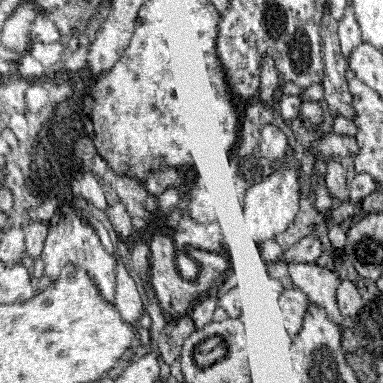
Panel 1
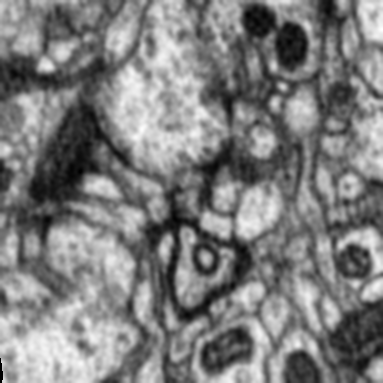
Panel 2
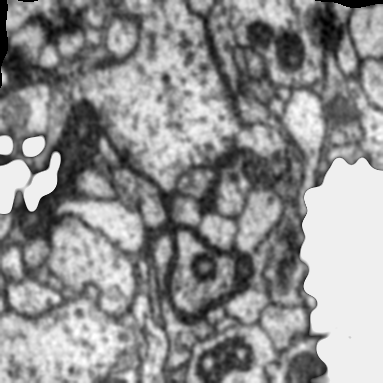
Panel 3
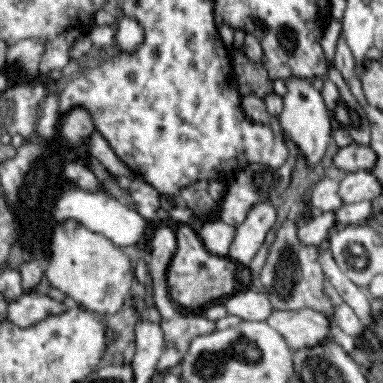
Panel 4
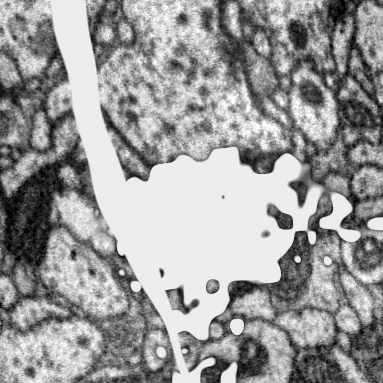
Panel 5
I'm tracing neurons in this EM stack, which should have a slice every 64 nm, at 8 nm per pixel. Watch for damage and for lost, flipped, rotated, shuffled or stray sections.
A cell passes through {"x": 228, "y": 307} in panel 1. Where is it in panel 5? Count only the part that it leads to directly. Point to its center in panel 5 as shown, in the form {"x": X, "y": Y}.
{"x": 257, "y": 303}

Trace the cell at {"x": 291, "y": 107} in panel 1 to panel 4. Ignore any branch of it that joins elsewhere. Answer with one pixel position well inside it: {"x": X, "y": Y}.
{"x": 275, "y": 104}

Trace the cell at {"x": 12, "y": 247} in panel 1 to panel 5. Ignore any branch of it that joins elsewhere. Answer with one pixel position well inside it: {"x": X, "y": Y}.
{"x": 7, "y": 293}

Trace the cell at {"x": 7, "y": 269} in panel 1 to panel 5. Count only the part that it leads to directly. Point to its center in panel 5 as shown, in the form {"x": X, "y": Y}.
{"x": 27, "y": 312}

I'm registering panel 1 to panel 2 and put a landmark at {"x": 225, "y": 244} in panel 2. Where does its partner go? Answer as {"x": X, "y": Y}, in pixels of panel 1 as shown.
{"x": 209, "y": 253}

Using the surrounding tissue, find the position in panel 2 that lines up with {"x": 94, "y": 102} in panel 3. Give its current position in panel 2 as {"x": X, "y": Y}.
{"x": 93, "y": 106}

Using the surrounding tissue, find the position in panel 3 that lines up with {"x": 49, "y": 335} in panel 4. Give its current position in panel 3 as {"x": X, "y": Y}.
{"x": 56, "y": 332}

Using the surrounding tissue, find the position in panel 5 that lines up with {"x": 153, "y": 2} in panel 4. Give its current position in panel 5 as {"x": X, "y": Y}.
{"x": 147, "y": 0}

